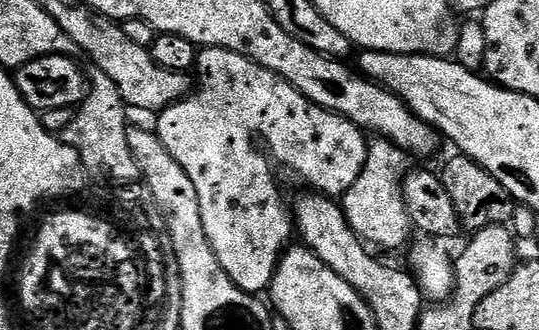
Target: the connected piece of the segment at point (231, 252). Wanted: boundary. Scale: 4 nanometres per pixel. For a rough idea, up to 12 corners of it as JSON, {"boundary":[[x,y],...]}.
{"boundary":[[199,50],[153,126],[221,268],[270,287],[293,214],[246,126],[312,191],[361,176],[364,131],[269,68]]}

